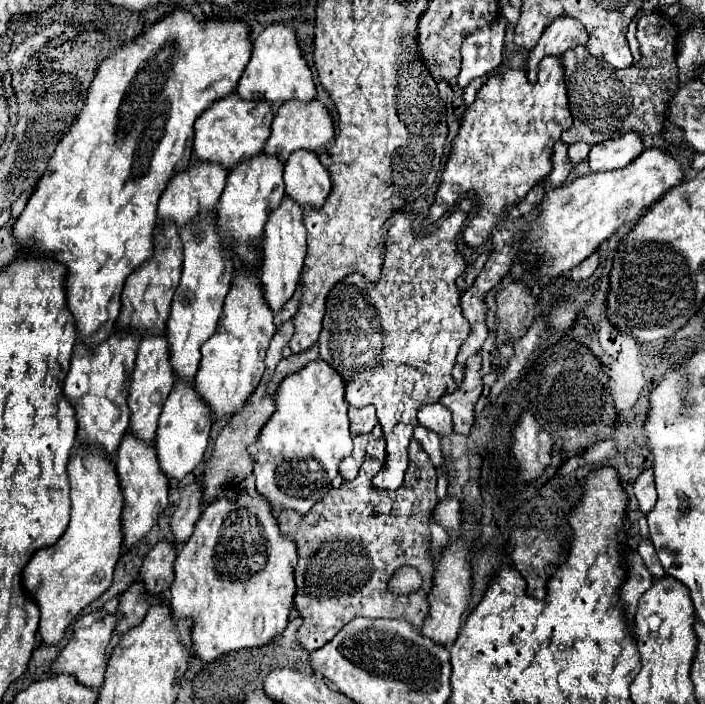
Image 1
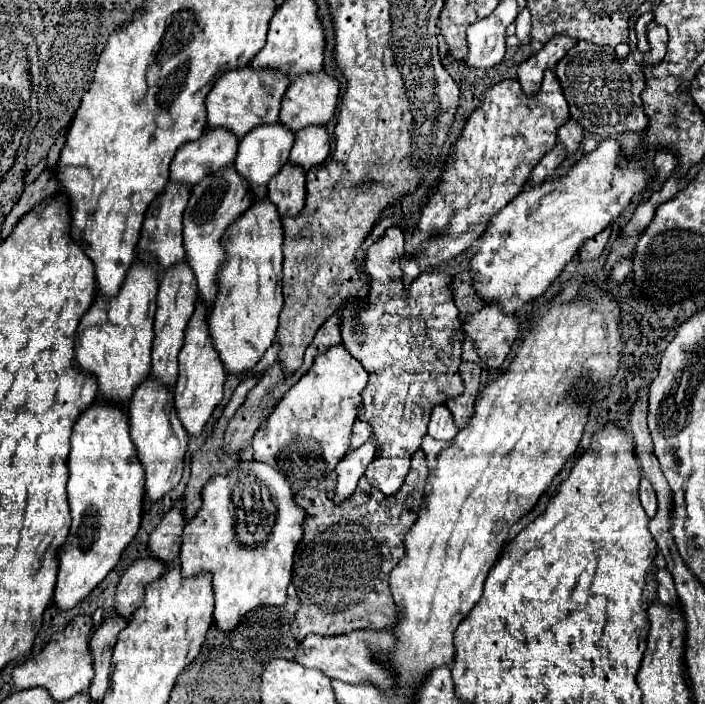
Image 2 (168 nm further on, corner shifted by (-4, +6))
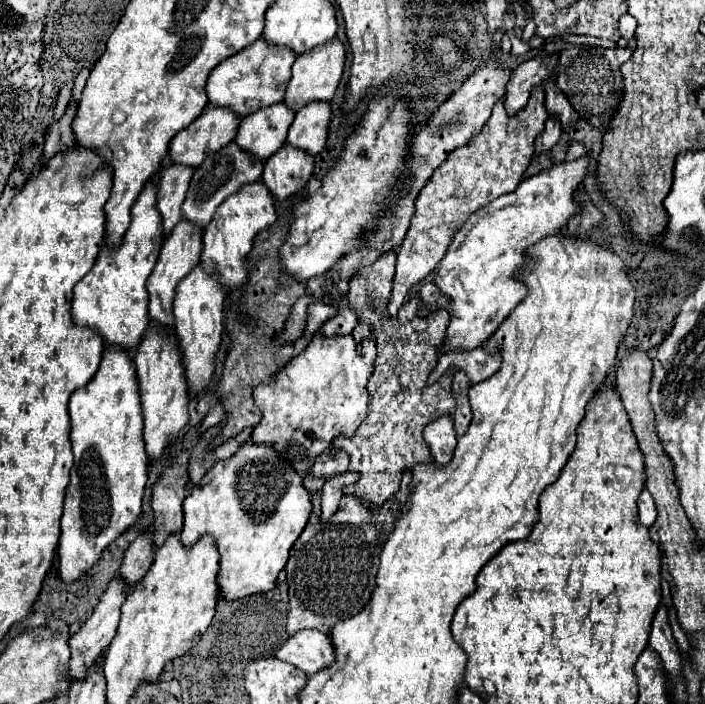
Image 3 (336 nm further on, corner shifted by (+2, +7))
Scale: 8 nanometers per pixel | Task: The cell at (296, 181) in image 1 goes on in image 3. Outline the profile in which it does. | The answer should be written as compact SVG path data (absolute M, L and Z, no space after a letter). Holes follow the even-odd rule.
M310 103L302 107L294 117L294 123L290 125L286 143L306 153L312 153L314 157L320 155L326 145L330 119L332 113L328 103Z

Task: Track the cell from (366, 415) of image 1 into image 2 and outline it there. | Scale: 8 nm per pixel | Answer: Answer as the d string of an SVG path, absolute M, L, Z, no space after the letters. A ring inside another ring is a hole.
M356 420L356 422L354 422L354 430L352 430L352 438L350 438L350 448L348 448L348 452L356 450L356 448L362 446L364 442L368 442L370 436L372 436L372 426L370 426L368 422L364 422L364 420Z

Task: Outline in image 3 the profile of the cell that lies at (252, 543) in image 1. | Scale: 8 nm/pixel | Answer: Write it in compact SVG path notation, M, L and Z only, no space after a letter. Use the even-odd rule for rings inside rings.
M244 443L230 459L224 459L224 461L218 461L214 463L206 475L202 477L202 481L190 489L190 495L184 499L184 529L180 533L180 539L182 539L182 545L184 547L190 547L194 545L198 539L202 539L204 535L210 535L216 545L218 545L218 551L220 551L220 571L218 571L218 587L220 587L220 595L226 599L226 601L236 601L240 597L248 597L248 595L254 595L254 593L264 593L264 591L270 591L276 587L276 579L278 579L278 573L284 569L286 561L288 561L288 553L290 553L290 547L294 545L294 541L298 539L298 535L302 533L302 529L306 527L308 523L308 517L310 517L310 511L312 511L312 503L310 503L310 493L304 489L302 485L302 477L272 449L272 447L266 447L266 445L254 445L254 443Z

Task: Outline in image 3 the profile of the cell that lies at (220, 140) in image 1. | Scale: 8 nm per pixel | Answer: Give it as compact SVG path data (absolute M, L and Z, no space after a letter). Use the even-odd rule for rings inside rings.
M256 41L240 53L224 59L208 77L206 93L212 107L222 107L234 111L238 117L246 117L262 107L284 101L284 91L290 81L290 69L296 55L290 49L266 45L266 41Z

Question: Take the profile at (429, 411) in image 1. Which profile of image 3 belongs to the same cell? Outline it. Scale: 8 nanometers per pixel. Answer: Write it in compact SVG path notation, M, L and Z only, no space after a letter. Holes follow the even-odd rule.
M448 415L438 417L430 425L426 425L424 439L428 443L432 459L438 465L446 465L452 459L452 453L456 447L456 433L454 433L452 419Z

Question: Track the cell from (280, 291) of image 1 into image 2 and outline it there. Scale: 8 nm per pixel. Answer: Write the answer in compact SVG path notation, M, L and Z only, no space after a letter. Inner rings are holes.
M286 162L286 166L268 182L268 198L272 204L276 204L280 216L292 216L298 214L304 206L304 194L306 194L306 176L304 168Z

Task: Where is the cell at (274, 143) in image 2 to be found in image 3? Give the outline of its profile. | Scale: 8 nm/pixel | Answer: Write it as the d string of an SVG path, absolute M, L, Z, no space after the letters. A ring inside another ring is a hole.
M276 103L270 109L258 109L240 121L236 145L264 163L286 143L292 121L294 113L284 103Z

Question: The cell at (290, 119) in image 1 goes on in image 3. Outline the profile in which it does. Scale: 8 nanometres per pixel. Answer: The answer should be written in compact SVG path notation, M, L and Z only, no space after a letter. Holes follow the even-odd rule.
M334 39L328 45L316 47L312 51L304 53L302 57L298 57L292 65L292 79L286 87L286 97L284 97L286 107L292 109L294 113L298 113L298 109L302 109L302 105L308 105L310 101L330 101L340 83L340 77L344 71L344 61L346 61L344 47L342 47L342 43L338 43Z

